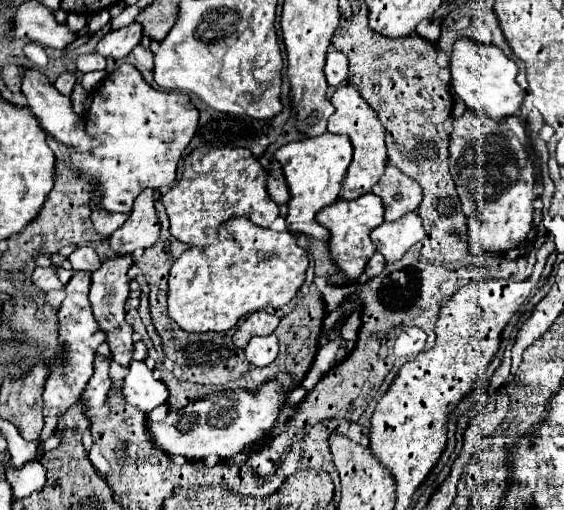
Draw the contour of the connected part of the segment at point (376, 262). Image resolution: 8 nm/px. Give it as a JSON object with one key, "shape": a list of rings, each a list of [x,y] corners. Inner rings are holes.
{"shape":[[[376,251],[376,253],[370,257],[370,261],[368,261],[368,265],[366,265],[366,271],[364,271],[364,273],[372,279],[372,277],[376,277],[376,275],[380,275],[380,273],[382,273],[384,265],[386,265],[386,259]]]}

